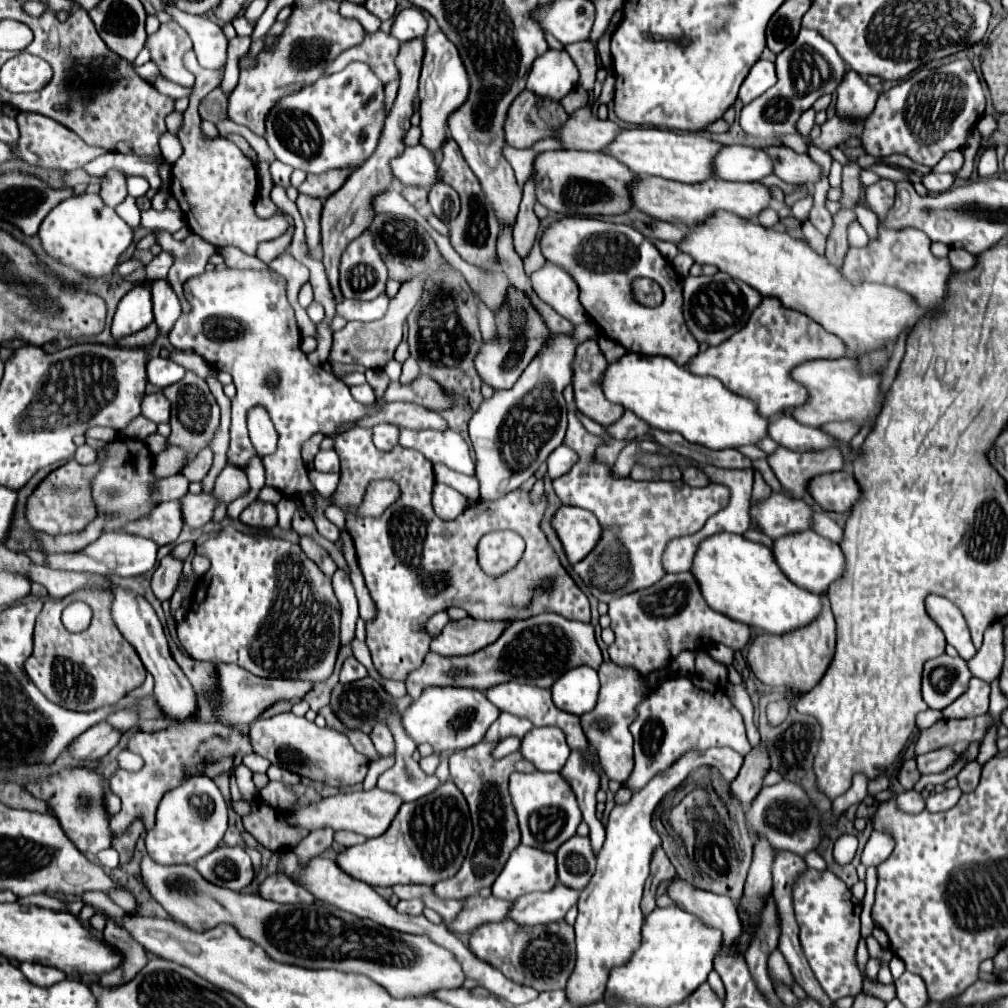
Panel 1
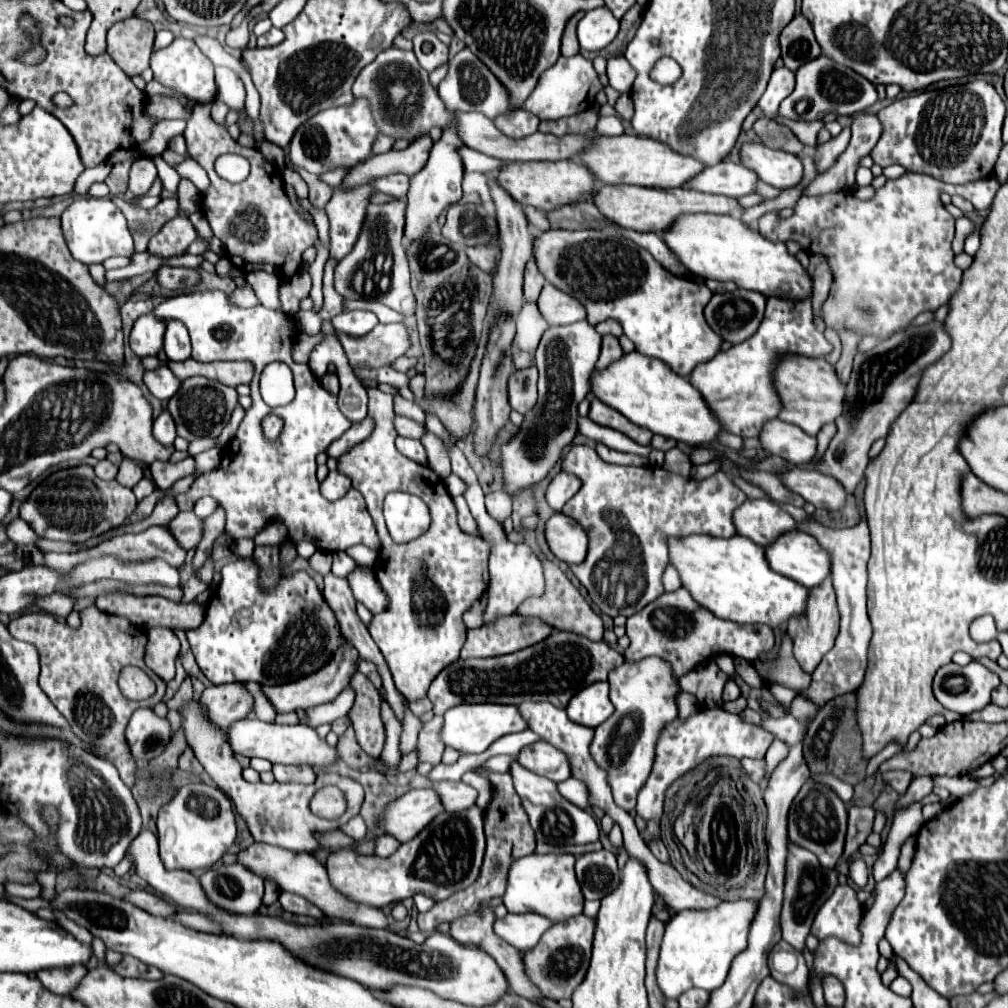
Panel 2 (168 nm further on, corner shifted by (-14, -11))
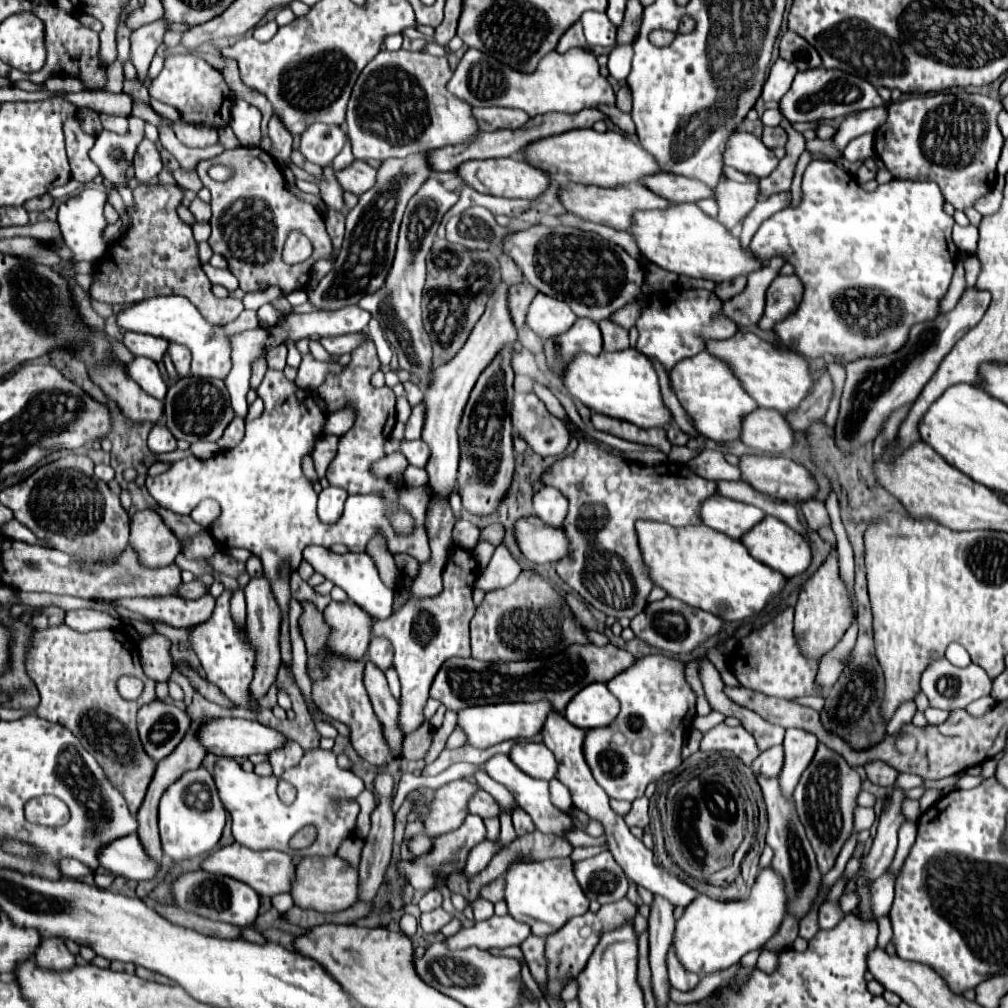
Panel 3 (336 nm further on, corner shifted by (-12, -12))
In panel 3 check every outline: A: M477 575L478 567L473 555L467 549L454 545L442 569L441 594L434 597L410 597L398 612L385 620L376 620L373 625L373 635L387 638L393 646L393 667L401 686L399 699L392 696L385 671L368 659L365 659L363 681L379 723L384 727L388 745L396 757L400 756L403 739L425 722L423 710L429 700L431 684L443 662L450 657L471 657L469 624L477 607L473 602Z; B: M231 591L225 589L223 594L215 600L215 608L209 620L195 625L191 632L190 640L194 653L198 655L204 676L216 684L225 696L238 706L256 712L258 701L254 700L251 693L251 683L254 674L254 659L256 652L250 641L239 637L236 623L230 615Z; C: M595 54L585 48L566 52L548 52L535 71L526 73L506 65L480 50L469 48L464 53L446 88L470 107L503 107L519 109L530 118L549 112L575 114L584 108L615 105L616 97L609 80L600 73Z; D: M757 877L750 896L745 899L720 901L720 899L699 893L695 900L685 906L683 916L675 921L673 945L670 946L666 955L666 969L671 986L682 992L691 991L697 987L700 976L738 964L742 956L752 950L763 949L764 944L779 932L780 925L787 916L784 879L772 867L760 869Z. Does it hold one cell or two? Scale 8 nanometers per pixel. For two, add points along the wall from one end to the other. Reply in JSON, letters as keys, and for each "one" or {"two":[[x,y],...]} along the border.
{"A":{"two":[[398,700],[397,724],[404,737]]},"B":"one","C":"one","D":{"two":[[673,944],[677,959],[687,969],[699,976]]}}

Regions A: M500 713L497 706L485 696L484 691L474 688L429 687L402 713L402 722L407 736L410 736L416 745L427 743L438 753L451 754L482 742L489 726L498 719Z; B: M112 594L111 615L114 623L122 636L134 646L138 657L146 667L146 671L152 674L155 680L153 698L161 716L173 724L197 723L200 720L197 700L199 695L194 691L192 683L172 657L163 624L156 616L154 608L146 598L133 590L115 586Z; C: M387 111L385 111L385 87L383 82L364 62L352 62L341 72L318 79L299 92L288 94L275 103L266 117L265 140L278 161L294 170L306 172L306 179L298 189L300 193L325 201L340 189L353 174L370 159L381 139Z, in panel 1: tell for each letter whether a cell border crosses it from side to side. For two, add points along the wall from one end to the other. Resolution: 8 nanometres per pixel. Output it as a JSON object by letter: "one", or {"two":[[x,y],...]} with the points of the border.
{"A":"one","B":"one","C":{"two":[[352,170],[346,167],[333,167],[319,173],[307,173]]}}

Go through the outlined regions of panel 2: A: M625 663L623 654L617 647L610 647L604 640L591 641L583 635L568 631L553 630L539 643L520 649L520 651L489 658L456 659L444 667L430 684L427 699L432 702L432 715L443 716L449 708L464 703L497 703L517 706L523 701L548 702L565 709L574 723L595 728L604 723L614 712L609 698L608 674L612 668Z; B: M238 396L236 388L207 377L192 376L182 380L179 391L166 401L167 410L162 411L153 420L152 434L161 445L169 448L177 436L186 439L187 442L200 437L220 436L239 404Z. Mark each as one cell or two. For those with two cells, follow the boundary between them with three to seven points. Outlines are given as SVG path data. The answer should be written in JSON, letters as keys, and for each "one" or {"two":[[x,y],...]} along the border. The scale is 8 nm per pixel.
{"A":{"two":[[606,680],[598,680],[584,686],[567,703],[565,708]]},"B":{"two":[[167,409],[174,421],[177,435]]}}

